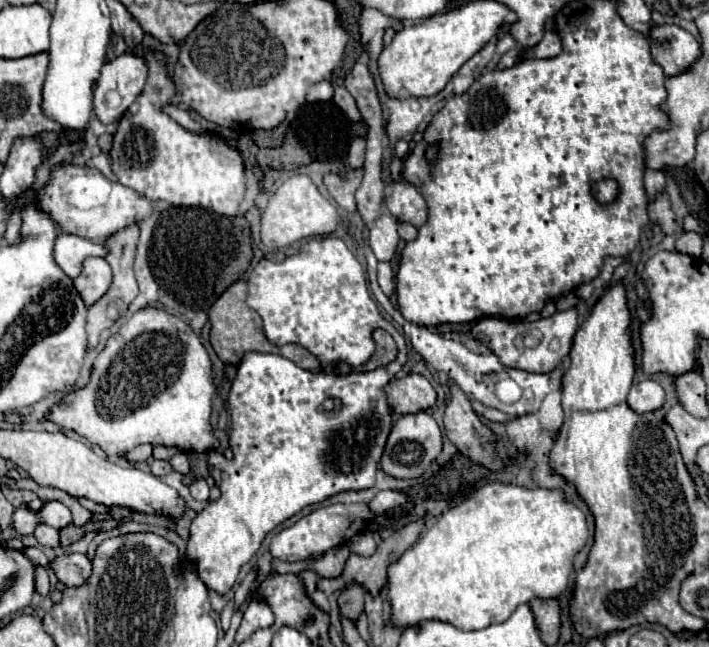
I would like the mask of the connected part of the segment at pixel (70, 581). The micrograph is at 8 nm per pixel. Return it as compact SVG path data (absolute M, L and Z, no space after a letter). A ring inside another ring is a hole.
M69 553L57 557L51 563L51 569L65 587L79 587L91 577L91 561L83 553Z

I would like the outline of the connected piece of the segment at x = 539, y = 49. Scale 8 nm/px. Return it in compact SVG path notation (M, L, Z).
M547 31L545 37L539 41L539 45L531 47L531 49L523 49L523 59L547 59L547 57L555 57L561 53L561 39L555 31Z

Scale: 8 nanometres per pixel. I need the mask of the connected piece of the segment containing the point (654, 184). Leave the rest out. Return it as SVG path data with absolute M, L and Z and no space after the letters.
M646 168L644 171L644 184L650 201L653 201L666 185L666 177L662 171Z

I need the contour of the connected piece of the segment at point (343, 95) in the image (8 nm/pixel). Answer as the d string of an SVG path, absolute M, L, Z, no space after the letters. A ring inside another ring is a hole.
M343 85L335 87L333 101L335 101L335 105L337 105L337 107L341 107L341 109L343 109L343 113L345 113L353 123L361 121L361 113L359 113L359 109L357 109L357 103L355 103L355 99L351 97L351 93L349 93Z

